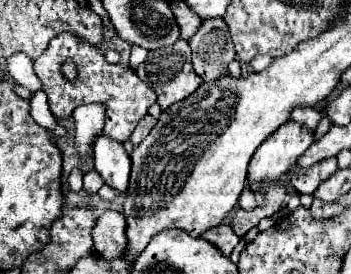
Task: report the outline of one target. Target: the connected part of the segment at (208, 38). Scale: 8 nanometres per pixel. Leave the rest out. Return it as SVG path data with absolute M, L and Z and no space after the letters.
M223 18L201 22L197 34L189 40L193 70L203 82L215 82L229 74L227 66L235 60L235 48Z

